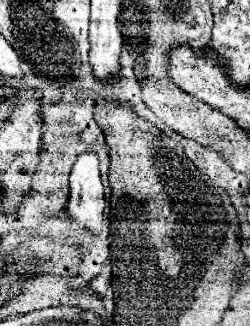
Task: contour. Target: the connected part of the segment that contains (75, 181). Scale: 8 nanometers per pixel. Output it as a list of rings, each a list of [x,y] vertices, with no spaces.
[[[85,151],[77,157],[69,175],[69,203],[67,211],[71,221],[91,229],[95,235],[101,231],[103,223],[103,185],[99,171],[99,155],[95,151]]]

